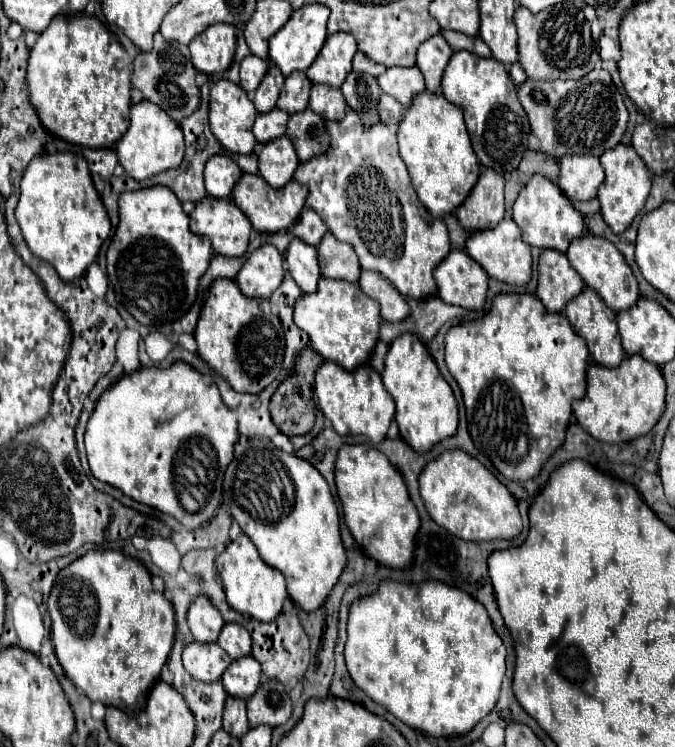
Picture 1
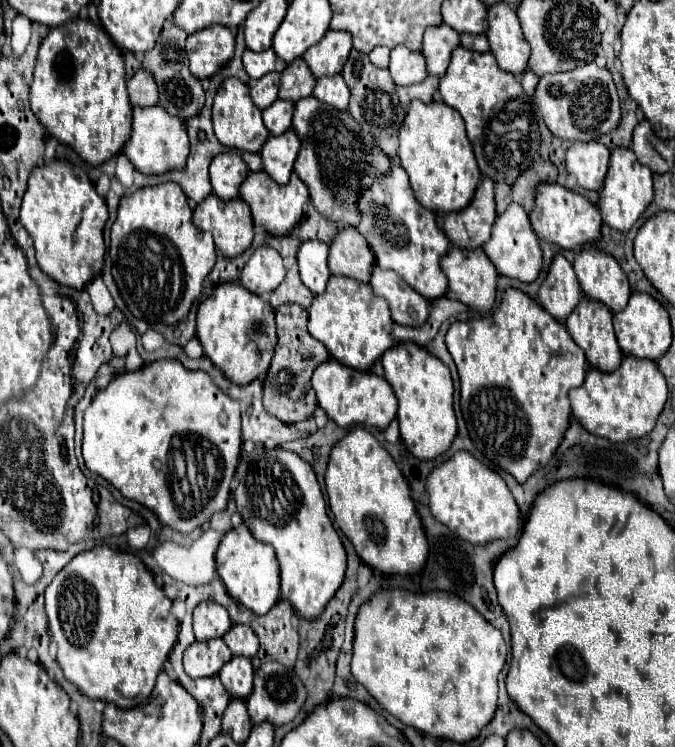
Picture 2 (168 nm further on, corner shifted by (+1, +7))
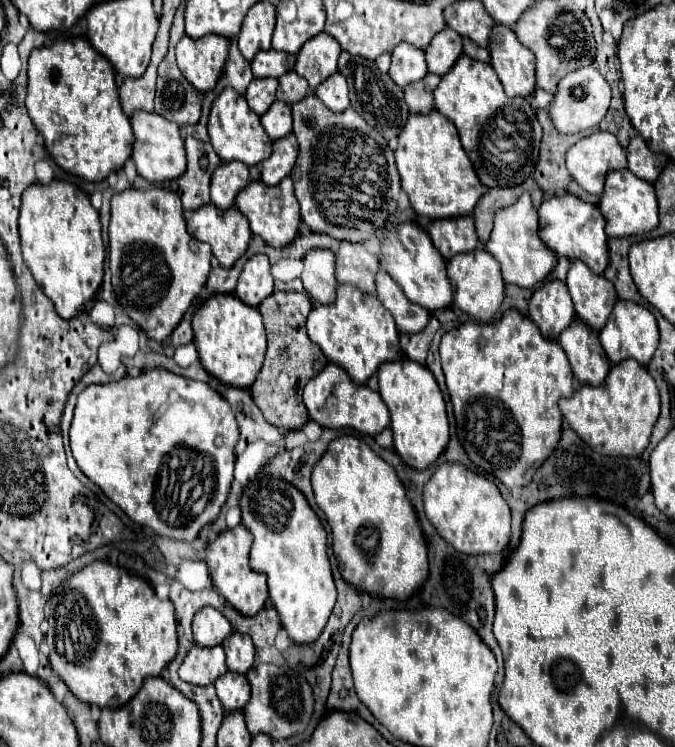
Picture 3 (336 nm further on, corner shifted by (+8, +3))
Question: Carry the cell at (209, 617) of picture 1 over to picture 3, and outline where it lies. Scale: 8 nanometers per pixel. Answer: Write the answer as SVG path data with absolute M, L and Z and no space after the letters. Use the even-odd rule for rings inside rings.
M210 606L196 612L192 620L192 630L194 630L194 642L204 648L218 646L232 634L230 622L216 608Z

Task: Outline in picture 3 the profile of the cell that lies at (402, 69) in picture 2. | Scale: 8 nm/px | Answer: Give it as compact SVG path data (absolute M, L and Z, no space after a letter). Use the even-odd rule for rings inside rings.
M398 44L392 52L392 66L388 74L400 88L404 88L410 82L422 80L428 74L424 52L412 48L410 44Z

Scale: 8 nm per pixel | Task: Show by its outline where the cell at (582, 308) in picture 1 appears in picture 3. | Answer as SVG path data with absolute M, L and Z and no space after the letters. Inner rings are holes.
M574 318L574 322L560 334L558 344L566 352L574 376L582 384L602 384L610 372L608 358L600 346L598 332Z

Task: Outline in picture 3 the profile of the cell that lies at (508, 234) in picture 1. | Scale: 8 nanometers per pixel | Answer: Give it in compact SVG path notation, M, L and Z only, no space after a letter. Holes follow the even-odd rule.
M522 194L516 204L500 210L494 218L494 230L486 242L486 250L502 264L502 278L506 284L520 288L534 288L556 266L556 252L548 250L538 236L538 212L530 204L530 196Z

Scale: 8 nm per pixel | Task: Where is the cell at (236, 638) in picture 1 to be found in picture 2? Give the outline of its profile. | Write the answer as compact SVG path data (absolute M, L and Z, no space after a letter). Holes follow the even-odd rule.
M233 624L229 632L223 636L223 640L231 648L233 656L253 658L259 650L259 638L251 630L251 626L245 626L245 624Z

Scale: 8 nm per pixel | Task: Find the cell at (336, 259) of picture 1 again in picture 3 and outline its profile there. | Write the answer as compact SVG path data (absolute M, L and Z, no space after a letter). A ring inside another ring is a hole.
M342 242L336 252L336 280L340 284L352 284L366 294L376 294L374 276L380 262L362 244Z

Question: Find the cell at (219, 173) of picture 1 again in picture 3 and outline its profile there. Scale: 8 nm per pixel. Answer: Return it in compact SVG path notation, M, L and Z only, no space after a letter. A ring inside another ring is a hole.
M222 162L212 174L210 198L218 208L232 208L238 192L250 182L248 166L242 162Z

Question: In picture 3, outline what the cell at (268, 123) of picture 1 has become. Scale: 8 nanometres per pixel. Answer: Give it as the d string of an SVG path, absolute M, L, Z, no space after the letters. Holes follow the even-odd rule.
M274 102L266 114L260 116L262 126L266 128L272 140L284 138L292 132L292 108L284 102Z

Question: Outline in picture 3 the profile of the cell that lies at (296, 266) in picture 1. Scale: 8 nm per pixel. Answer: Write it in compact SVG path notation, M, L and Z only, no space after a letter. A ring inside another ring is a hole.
M310 250L304 258L304 272L302 282L312 298L318 304L332 304L336 298L336 276L334 276L334 262L336 256L332 250Z

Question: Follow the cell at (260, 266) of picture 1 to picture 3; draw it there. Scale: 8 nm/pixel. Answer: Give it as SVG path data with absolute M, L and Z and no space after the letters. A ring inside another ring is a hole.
M256 254L252 256L238 280L236 286L236 296L240 300L244 300L244 304L248 306L258 306L264 298L268 298L274 290L274 280L270 274L270 260L264 254Z

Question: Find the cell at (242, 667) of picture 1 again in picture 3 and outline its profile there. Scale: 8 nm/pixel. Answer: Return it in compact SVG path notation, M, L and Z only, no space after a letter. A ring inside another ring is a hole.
M226 672L224 676L220 676L214 682L214 686L216 686L218 700L224 708L224 712L242 710L250 700L250 684L248 684L244 674Z

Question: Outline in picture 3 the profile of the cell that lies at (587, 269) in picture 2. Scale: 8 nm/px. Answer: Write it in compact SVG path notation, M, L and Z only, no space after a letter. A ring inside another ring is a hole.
M572 260L568 276L566 276L566 288L572 296L576 316L592 326L592 330L604 328L614 304L616 304L616 290L612 284L604 278L594 274L584 262Z

